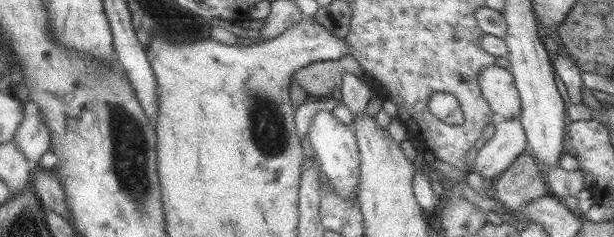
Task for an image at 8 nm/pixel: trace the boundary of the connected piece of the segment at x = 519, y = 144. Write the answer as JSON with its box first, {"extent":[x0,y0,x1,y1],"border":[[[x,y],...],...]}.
{"extent":[472,118,527,186],"border":[[[521,118],[504,120],[496,125],[494,136],[478,150],[472,171],[480,174],[491,186],[523,153],[527,144]]]}

